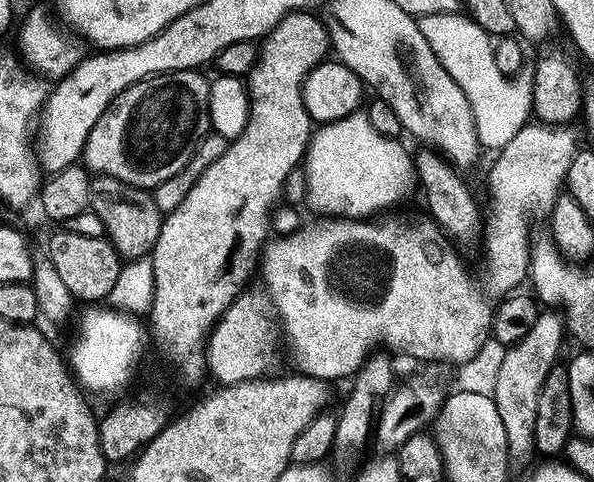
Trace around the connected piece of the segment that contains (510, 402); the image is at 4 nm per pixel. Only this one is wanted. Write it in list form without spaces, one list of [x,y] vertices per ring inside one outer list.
[[[546,309],[539,314],[527,335],[514,346],[507,346],[504,353],[493,399],[507,433],[507,453],[515,464],[526,463],[536,455],[533,435],[536,428],[536,409],[545,378],[559,362],[562,335],[564,336],[563,316],[557,310]]]

